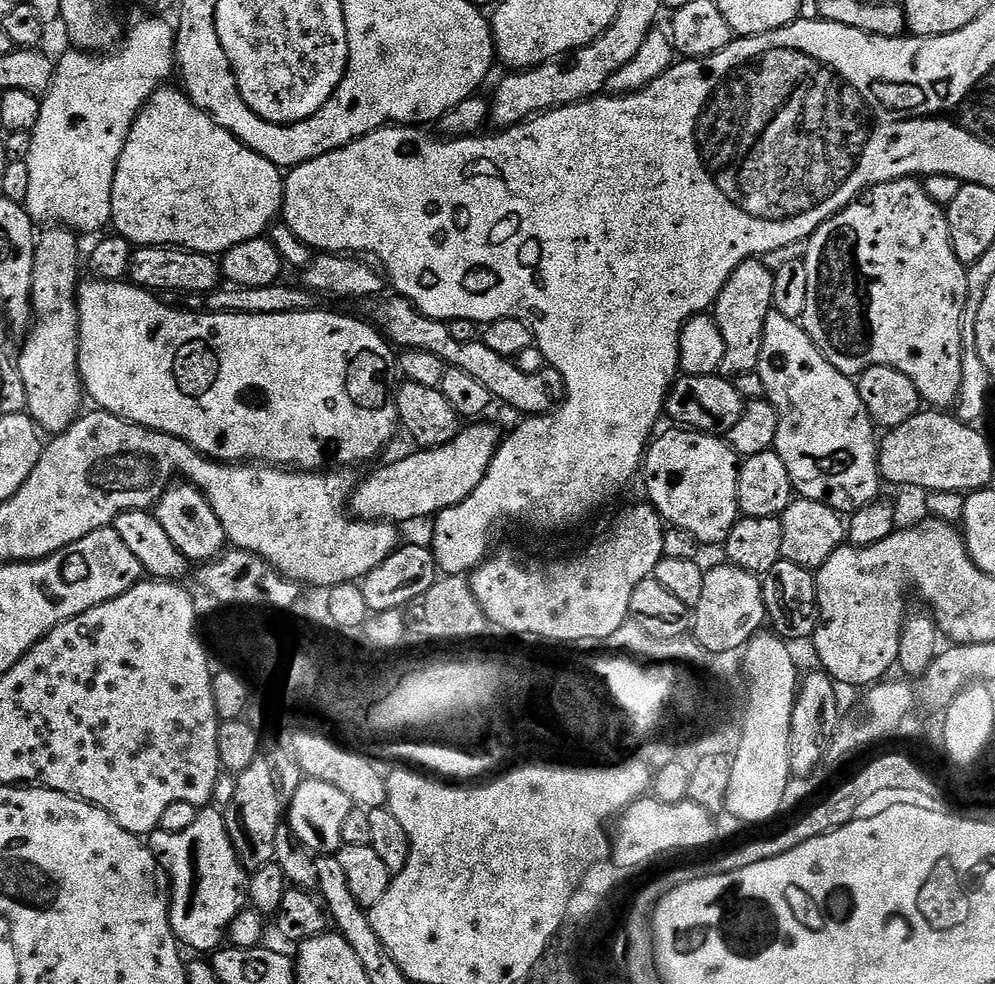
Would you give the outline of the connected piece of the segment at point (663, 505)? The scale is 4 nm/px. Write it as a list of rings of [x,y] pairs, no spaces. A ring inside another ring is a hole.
[[[672,426],[669,429],[669,432],[662,433],[663,431],[661,431],[649,443],[648,451],[644,453],[642,480],[644,476],[644,488],[648,491],[649,496],[647,499],[652,507],[659,512],[660,519],[671,527],[690,530],[690,534],[694,534],[694,538],[698,538],[701,545],[723,545],[740,516],[738,474],[742,457],[736,453],[723,435],[711,432],[694,432],[691,428],[679,426]]]

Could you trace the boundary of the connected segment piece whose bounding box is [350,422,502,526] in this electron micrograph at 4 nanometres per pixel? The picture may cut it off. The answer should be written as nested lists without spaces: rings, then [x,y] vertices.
[[[472,422],[461,427],[459,435],[446,446],[413,451],[413,456],[404,456],[377,472],[372,472],[350,496],[350,512],[357,520],[387,522],[397,526],[411,520],[435,517],[437,512],[455,504],[461,504],[486,478],[490,462],[500,449],[502,432],[492,424]]]

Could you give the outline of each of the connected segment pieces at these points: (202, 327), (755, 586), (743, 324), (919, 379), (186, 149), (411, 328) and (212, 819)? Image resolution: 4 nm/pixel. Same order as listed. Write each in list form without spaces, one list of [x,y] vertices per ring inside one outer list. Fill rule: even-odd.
[[[88,278],[88,279],[85,279],[85,280],[84,280],[84,281],[83,281],[83,283],[81,283],[81,286],[80,286],[80,291],[79,291],[79,293],[78,293],[78,295],[77,295],[77,298],[76,298],[76,305],[77,305],[77,306],[78,306],[78,310],[79,310],[79,311],[80,311],[80,379],[81,379],[81,380],[83,380],[83,381],[84,381],[84,391],[85,391],[85,393],[86,393],[86,396],[87,396],[87,399],[88,399],[88,400],[89,400],[89,401],[91,401],[91,403],[92,403],[92,400],[93,400],[93,402],[94,402],[94,403],[96,403],[96,404],[93,404],[93,405],[95,405],[95,407],[96,407],[96,408],[97,408],[97,409],[100,409],[100,410],[103,410],[103,411],[105,411],[105,412],[109,412],[109,413],[110,413],[110,414],[114,414],[114,415],[115,415],[115,416],[121,416],[121,417],[122,417],[122,418],[123,418],[123,420],[127,420],[127,421],[129,421],[129,422],[131,422],[131,423],[134,423],[134,424],[141,424],[141,425],[142,425],[142,426],[143,426],[143,428],[153,428],[153,430],[155,430],[155,431],[156,431],[156,432],[165,432],[165,433],[166,433],[166,434],[170,434],[170,435],[171,435],[171,436],[173,436],[173,437],[174,437],[174,438],[178,438],[178,439],[179,439],[179,440],[185,440],[185,442],[186,442],[186,443],[187,443],[187,444],[189,444],[189,445],[190,445],[190,447],[192,447],[192,448],[196,448],[196,449],[198,449],[198,451],[200,451],[200,452],[201,452],[201,453],[202,453],[202,455],[204,455],[204,456],[205,456],[205,458],[207,458],[207,459],[209,459],[209,460],[218,460],[218,461],[221,461],[221,462],[255,462],[255,463],[256,463],[256,464],[257,464],[257,465],[260,465],[260,466],[275,466],[275,467],[277,467],[277,468],[287,468],[287,469],[289,469],[289,470],[303,470],[303,471],[306,471],[306,472],[319,472],[319,471],[321,471],[321,470],[332,470],[332,469],[336,469],[336,470],[345,470],[345,469],[344,469],[344,468],[348,468],[348,467],[350,467],[350,466],[351,466],[351,464],[364,464],[364,463],[366,463],[366,462],[367,462],[367,460],[372,460],[372,459],[374,459],[374,458],[375,458],[375,456],[376,456],[376,455],[378,455],[378,454],[379,454],[379,452],[380,452],[380,451],[382,451],[382,450],[383,450],[383,448],[384,448],[384,447],[386,447],[386,446],[387,446],[387,444],[388,444],[388,443],[390,443],[390,442],[391,442],[391,440],[392,440],[392,439],[394,439],[394,438],[395,438],[395,436],[396,436],[396,428],[397,428],[397,432],[398,432],[398,425],[399,425],[399,424],[400,424],[400,414],[399,414],[399,412],[398,412],[398,406],[397,406],[397,405],[396,405],[396,389],[397,389],[397,385],[396,385],[396,384],[395,384],[395,383],[393,383],[393,384],[392,384],[392,371],[393,371],[393,372],[394,372],[394,373],[395,373],[395,372],[396,372],[396,371],[397,371],[397,368],[398,368],[398,356],[397,356],[397,353],[396,353],[396,352],[395,352],[395,351],[394,351],[394,348],[393,348],[393,345],[392,345],[392,344],[391,344],[391,343],[389,343],[389,341],[388,341],[388,340],[387,340],[387,339],[385,339],[385,337],[384,337],[384,336],[383,336],[383,335],[381,335],[381,333],[380,333],[380,332],[379,332],[379,331],[377,331],[377,329],[376,329],[376,328],[375,328],[375,327],[373,327],[373,325],[372,325],[372,328],[373,328],[373,329],[372,329],[372,328],[371,328],[371,326],[370,326],[370,325],[368,325],[368,324],[363,324],[363,322],[362,322],[362,321],[360,321],[360,320],[355,320],[355,318],[354,318],[354,317],[352,317],[352,316],[343,316],[343,314],[342,314],[342,313],[340,313],[340,312],[316,312],[316,311],[317,311],[317,310],[309,310],[309,311],[307,311],[307,312],[291,312],[291,313],[290,313],[290,314],[254,314],[254,315],[253,315],[253,316],[251,316],[251,315],[250,315],[250,314],[238,314],[238,313],[237,313],[237,312],[205,312],[205,311],[203,311],[203,310],[201,310],[201,311],[198,311],[198,312],[190,312],[190,311],[187,311],[187,310],[181,310],[181,309],[180,309],[180,308],[179,308],[179,307],[177,307],[177,308],[178,308],[178,309],[176,309],[176,308],[171,308],[171,306],[170,306],[170,305],[168,305],[168,304],[163,304],[163,302],[162,302],[162,301],[160,301],[160,300],[163,300],[163,299],[161,299],[161,297],[160,297],[160,296],[159,296],[159,295],[156,295],[156,294],[153,294],[153,293],[151,293],[151,292],[149,292],[149,291],[148,291],[148,289],[147,289],[147,288],[137,288],[137,287],[136,287],[136,285],[135,285],[135,284],[133,284],[133,283],[131,283],[131,282],[121,282],[121,281],[118,281],[118,280],[98,280],[98,279],[95,279],[95,278]]]
[[[721,562],[717,568],[709,567],[705,571],[702,598],[698,598],[694,609],[694,639],[706,652],[728,654],[735,648],[743,649],[765,624],[761,577],[727,562]]]
[[[763,259],[747,260],[730,274],[726,286],[722,286],[722,294],[718,294],[714,305],[714,315],[718,330],[722,330],[722,342],[726,342],[726,354],[722,358],[719,375],[735,378],[755,372],[760,366],[762,354],[762,330],[766,326],[766,318],[773,312],[774,298],[773,271],[767,268]]]
[[[919,179],[891,180],[885,184],[877,184],[863,193],[862,198],[848,204],[838,214],[834,214],[813,236],[806,241],[806,255],[803,257],[806,274],[810,274],[810,290],[806,294],[806,310],[802,321],[808,331],[808,337],[822,350],[833,366],[847,376],[856,378],[860,373],[874,366],[890,366],[902,370],[914,382],[921,401],[936,410],[948,410],[959,401],[962,386],[962,314],[966,306],[966,278],[968,268],[958,262],[958,254],[954,254],[954,246],[950,242],[950,226],[947,211],[934,202],[926,194],[923,183]]]
[[[172,87],[159,88],[148,99],[148,104],[141,110],[128,135],[128,141],[122,150],[120,161],[114,174],[111,227],[119,235],[125,236],[133,246],[163,244],[173,248],[186,248],[189,252],[203,252],[205,254],[223,254],[242,242],[261,239],[271,229],[284,207],[285,173],[274,162],[262,158],[262,154],[250,150],[241,140],[234,138],[234,134],[230,134],[230,130],[222,130],[222,126],[218,126],[218,122],[214,122],[214,118],[210,118],[210,114],[198,110],[198,106],[194,106],[192,99],[184,95],[179,87]]]
[[[393,295],[391,299],[389,304],[380,308],[378,328],[397,349],[438,354],[444,364],[466,370],[466,374],[471,374],[478,382],[482,382],[482,386],[486,386],[486,390],[490,390],[490,394],[499,403],[501,400],[502,403],[517,408],[524,412],[520,414],[525,417],[544,416],[547,412],[553,412],[564,401],[564,379],[560,377],[558,370],[549,366],[538,374],[522,374],[515,359],[494,354],[494,350],[490,350],[490,346],[486,346],[483,339],[458,342],[450,335],[445,321],[422,314],[403,296]]]
[[[208,806],[197,811],[194,826],[181,832],[157,830],[150,837],[150,847],[157,865],[166,876],[168,871],[172,879],[168,905],[172,932],[185,949],[193,948],[196,954],[217,951],[225,943],[229,926],[249,903],[250,876],[240,865],[224,818],[223,811],[215,812],[212,806]]]

